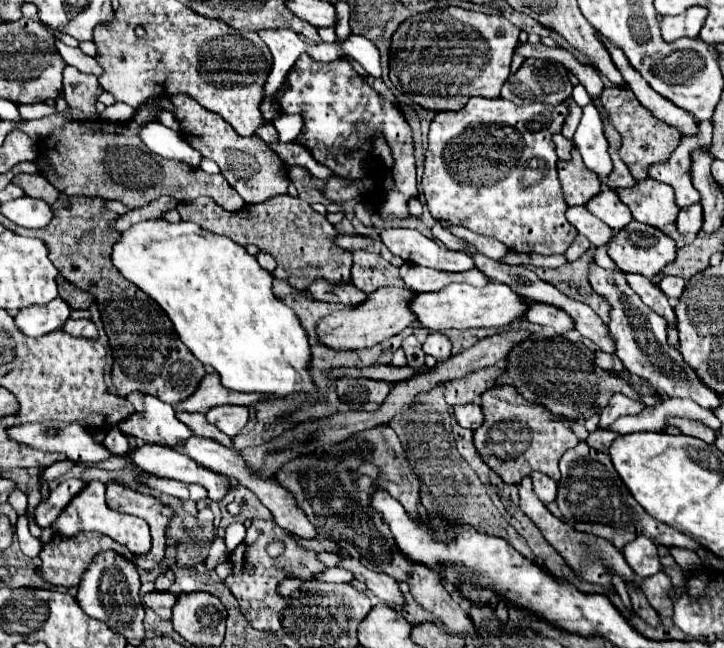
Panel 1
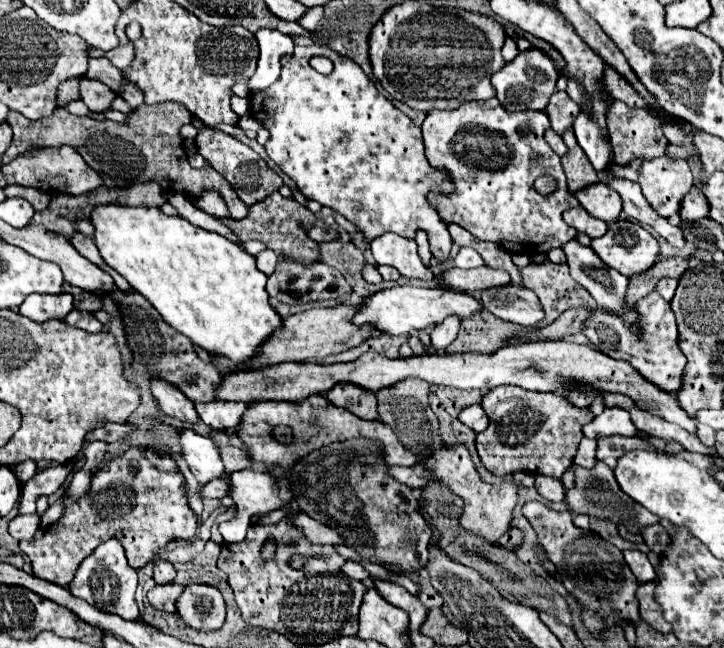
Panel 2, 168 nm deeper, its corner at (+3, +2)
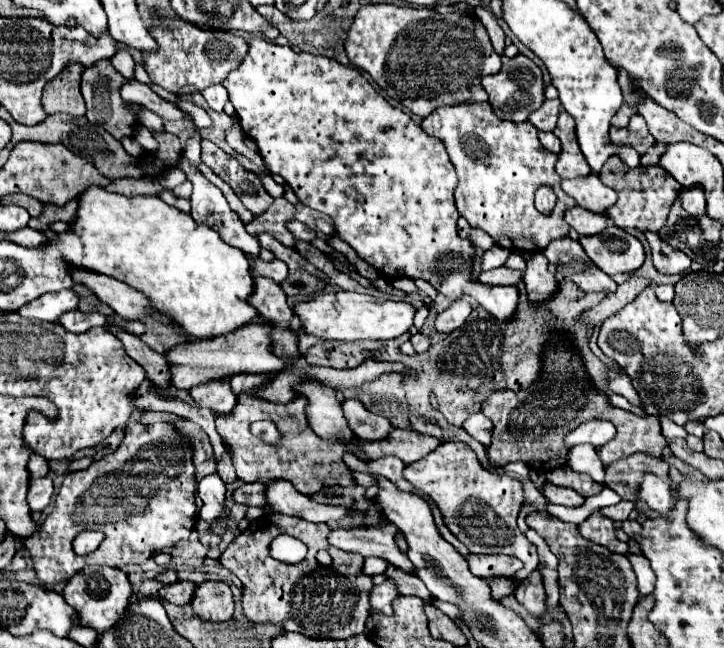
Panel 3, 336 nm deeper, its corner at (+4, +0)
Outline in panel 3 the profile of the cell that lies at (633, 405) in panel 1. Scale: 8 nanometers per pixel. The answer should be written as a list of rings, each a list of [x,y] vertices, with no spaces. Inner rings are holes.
[[[588,420],[582,422],[578,428],[574,428],[572,432],[566,434],[566,442],[568,446],[576,446],[576,444],[592,444],[596,448],[604,446],[606,442],[610,442],[616,436],[616,426],[608,420]]]

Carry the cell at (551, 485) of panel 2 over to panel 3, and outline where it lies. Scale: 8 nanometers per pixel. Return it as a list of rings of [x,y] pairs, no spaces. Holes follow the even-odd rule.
[[[544,482],[542,486],[542,494],[550,504],[562,504],[562,506],[582,506],[584,498],[580,494],[576,494],[572,488],[564,488],[564,486],[554,486],[550,482]]]

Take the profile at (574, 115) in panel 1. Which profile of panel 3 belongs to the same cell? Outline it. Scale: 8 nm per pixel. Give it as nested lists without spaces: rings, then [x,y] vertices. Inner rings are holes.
[[[558,98],[556,100],[544,100],[544,106],[540,106],[540,110],[536,110],[536,112],[532,112],[528,120],[540,130],[552,132],[556,128],[560,110],[562,110],[562,104]]]

